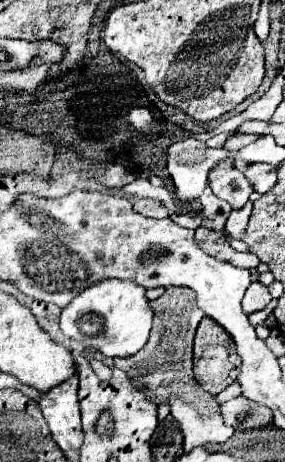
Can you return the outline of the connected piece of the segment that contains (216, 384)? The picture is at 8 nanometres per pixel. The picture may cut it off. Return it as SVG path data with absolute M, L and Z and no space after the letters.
M201 320L193 348L193 372L195 380L209 394L219 394L237 380L241 358L233 348L233 340L225 336L223 328L209 320Z

